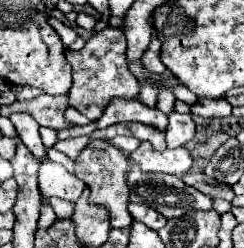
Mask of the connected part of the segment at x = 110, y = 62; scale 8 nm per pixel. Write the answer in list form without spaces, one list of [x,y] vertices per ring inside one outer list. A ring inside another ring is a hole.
[[[106,26],[104,30],[96,32],[82,50],[66,50],[66,60],[72,66],[72,88],[68,92],[68,102],[76,110],[80,110],[90,122],[98,120],[104,108],[110,104],[114,96],[120,98],[136,98],[140,94],[140,84],[134,74],[128,70],[126,62],[126,38],[122,30],[114,30],[114,26]]]

